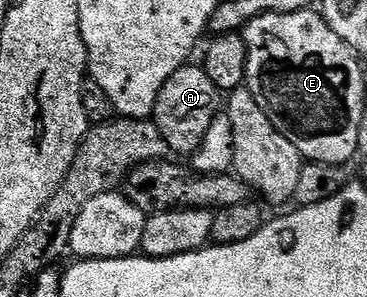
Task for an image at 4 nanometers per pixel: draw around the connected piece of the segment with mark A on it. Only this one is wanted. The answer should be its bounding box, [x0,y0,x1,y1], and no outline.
[152,65,220,156]

